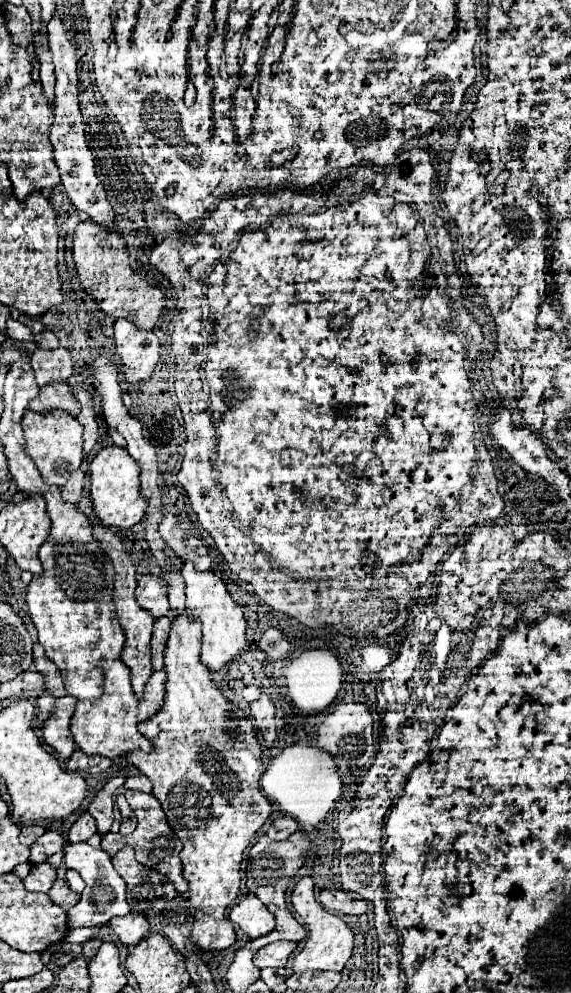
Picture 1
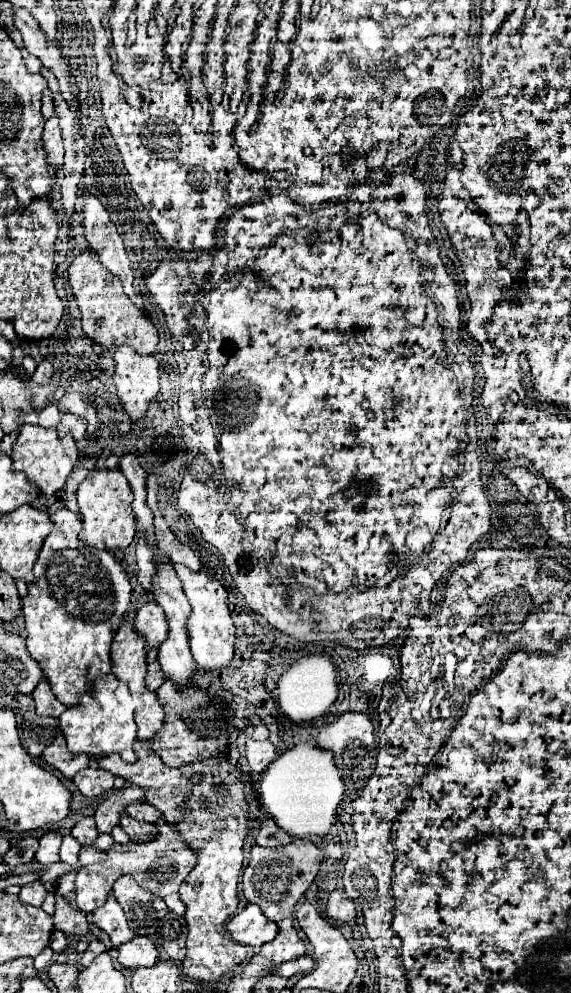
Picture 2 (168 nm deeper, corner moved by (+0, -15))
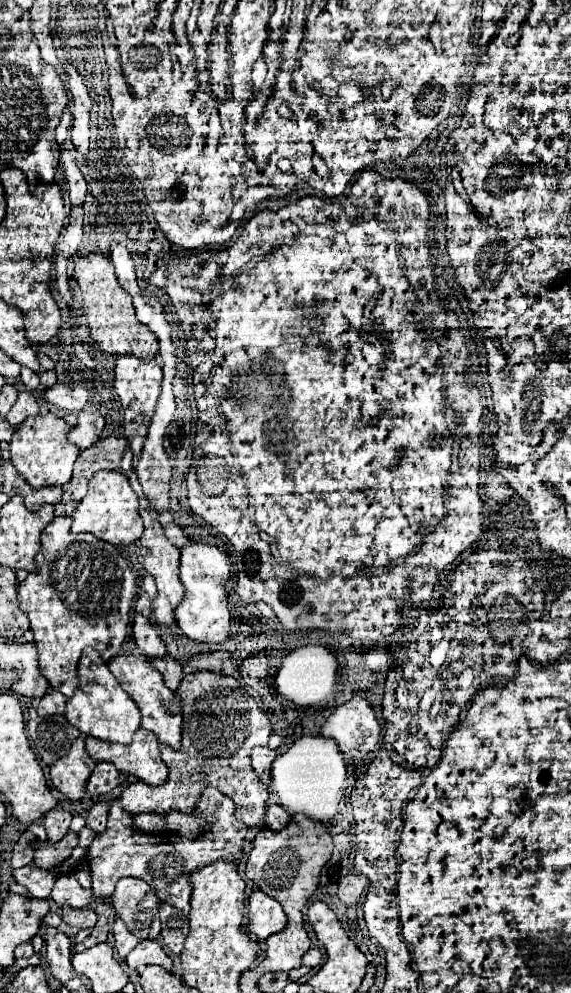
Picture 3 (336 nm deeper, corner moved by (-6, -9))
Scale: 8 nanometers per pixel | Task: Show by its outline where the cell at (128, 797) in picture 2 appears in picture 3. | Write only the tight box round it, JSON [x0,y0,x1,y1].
[117,670,273,826]

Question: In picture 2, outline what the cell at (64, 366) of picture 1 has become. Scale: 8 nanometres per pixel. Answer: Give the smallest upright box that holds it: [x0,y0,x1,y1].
[39,404,61,426]

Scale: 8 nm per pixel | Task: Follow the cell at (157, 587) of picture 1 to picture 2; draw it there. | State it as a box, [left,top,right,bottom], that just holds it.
[135,602,167,648]

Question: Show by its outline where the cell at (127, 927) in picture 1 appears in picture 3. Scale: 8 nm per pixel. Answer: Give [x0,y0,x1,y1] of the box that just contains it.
[125,940,173,970]

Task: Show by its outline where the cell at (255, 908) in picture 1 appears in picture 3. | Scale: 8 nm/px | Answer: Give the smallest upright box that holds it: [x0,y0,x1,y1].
[247,890,287,940]

